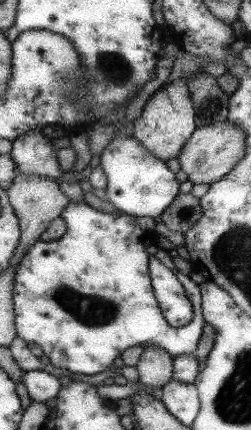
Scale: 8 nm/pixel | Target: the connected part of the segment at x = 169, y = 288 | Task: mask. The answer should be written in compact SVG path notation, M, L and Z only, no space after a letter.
M156 256L151 261L151 278L156 300L169 324L175 328L187 325L194 318L193 305L187 291L177 276Z

